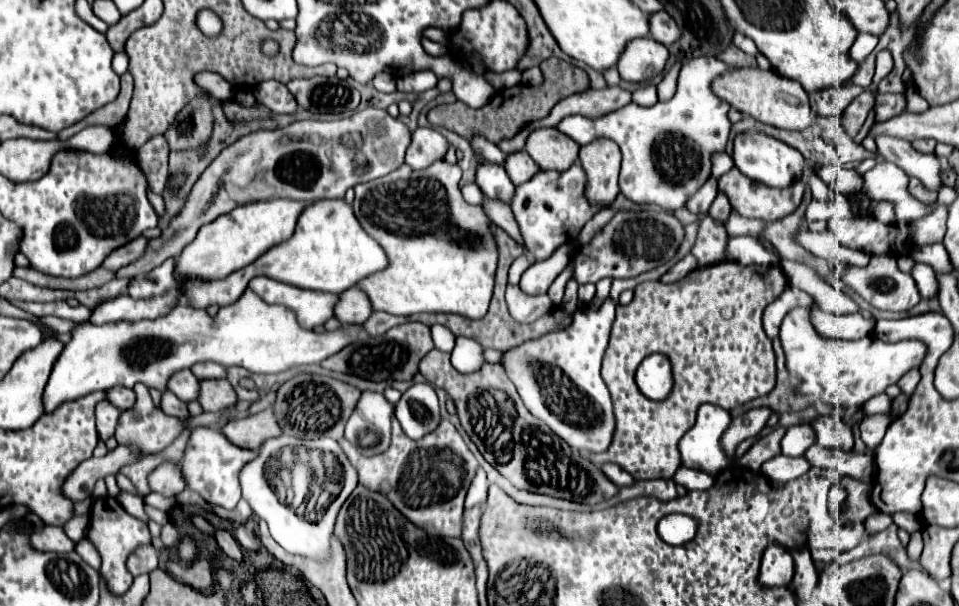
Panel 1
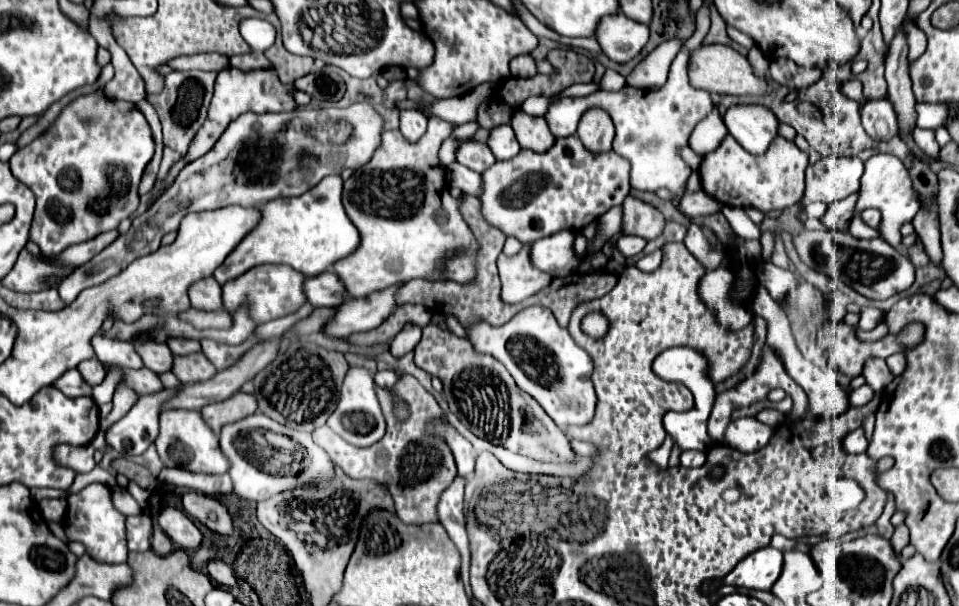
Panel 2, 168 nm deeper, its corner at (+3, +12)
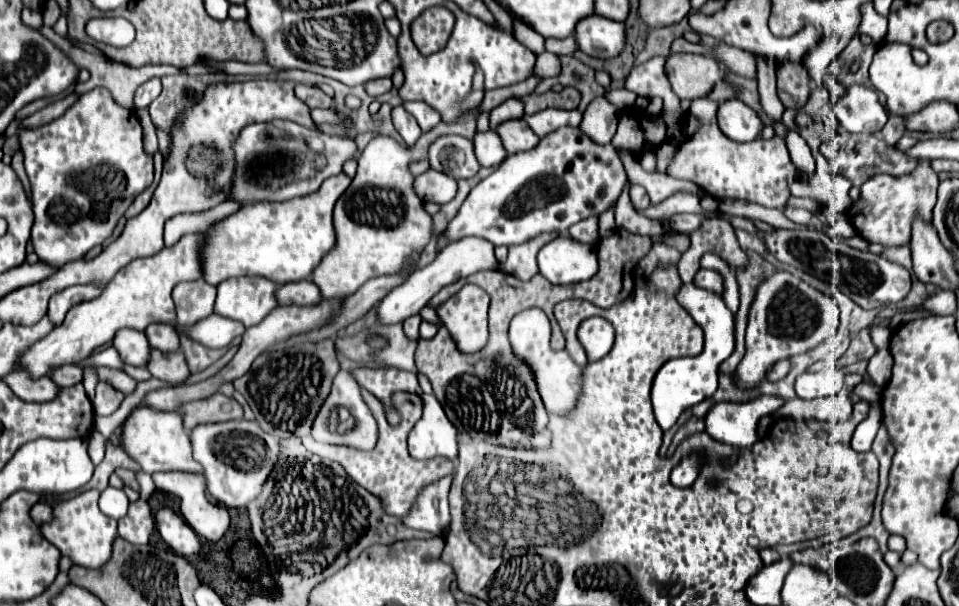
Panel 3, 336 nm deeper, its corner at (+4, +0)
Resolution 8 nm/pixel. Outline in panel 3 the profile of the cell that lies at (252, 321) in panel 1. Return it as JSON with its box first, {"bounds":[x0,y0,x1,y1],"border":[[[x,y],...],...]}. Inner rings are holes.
{"bounds":[376,237,498,325],"border":[[[464,237],[452,245],[448,245],[444,251],[440,251],[436,255],[436,259],[424,267],[418,269],[414,275],[410,275],[402,285],[394,287],[382,301],[378,301],[376,305],[376,323],[378,325],[394,325],[394,323],[402,323],[406,321],[410,315],[418,315],[420,309],[446,285],[468,277],[476,271],[482,269],[494,269],[498,265],[496,257],[494,257],[494,245],[486,243],[484,239],[474,239],[474,237]]]}

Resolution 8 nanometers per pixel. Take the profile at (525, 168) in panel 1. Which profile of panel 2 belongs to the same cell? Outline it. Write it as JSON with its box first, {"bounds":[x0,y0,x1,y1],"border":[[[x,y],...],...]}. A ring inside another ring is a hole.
{"bounds":[487,125,521,161],"border":[[[499,125],[499,127],[493,127],[489,131],[489,139],[487,139],[487,145],[489,149],[493,151],[495,159],[497,161],[507,161],[511,157],[515,157],[521,147],[513,135],[513,129],[511,125]]]}

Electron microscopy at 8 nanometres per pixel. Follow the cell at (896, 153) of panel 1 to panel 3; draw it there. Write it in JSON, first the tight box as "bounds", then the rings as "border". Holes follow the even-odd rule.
{"bounds":[834,85,888,133],"border":[[[862,85],[848,87],[848,93],[834,103],[834,109],[840,125],[850,133],[874,133],[888,121],[888,113],[878,103],[876,91]]]}

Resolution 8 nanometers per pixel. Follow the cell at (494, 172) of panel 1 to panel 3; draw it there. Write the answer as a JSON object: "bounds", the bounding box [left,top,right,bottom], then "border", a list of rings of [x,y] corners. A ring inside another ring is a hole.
{"bounds":[428,135,480,179],"border":[[[458,135],[436,139],[434,147],[430,147],[428,161],[432,169],[456,179],[468,179],[480,171],[472,141]]]}

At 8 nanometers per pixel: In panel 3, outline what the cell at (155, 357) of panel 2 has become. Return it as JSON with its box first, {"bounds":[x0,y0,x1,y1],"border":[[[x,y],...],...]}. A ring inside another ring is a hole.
{"bounds":[112,331,150,367],"border":[[[118,331],[118,335],[114,337],[112,345],[118,349],[120,357],[124,363],[134,365],[134,367],[146,367],[150,361],[150,343],[146,333],[138,333],[138,331]]]}

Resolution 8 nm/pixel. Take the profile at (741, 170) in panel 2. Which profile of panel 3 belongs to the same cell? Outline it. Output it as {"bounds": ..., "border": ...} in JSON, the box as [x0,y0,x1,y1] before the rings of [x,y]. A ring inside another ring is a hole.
{"bounds":[668,125,794,209],"border":[[[718,125],[700,127],[688,141],[680,143],[676,157],[668,167],[668,175],[696,183],[714,199],[742,199],[768,209],[782,209],[790,199],[790,183],[794,181],[794,163],[782,137],[756,139],[754,143],[730,141]]]}

